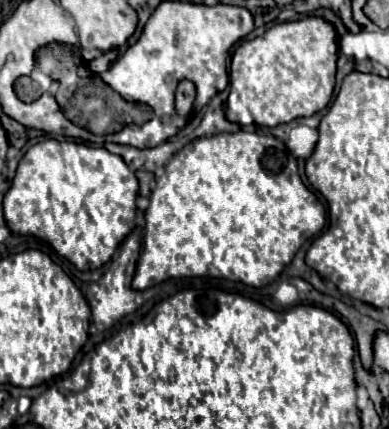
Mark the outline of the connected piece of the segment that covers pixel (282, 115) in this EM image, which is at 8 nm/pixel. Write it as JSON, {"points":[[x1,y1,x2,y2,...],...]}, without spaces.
{"points":[[305,17,299,21,277,23,271,29,267,29,261,37,243,41,235,49,231,59,231,93,235,91,243,107,251,111,255,125,275,127,299,117,311,117,313,113,325,109,327,103,331,101,337,73,337,55,339,41,333,23,321,17]]}

